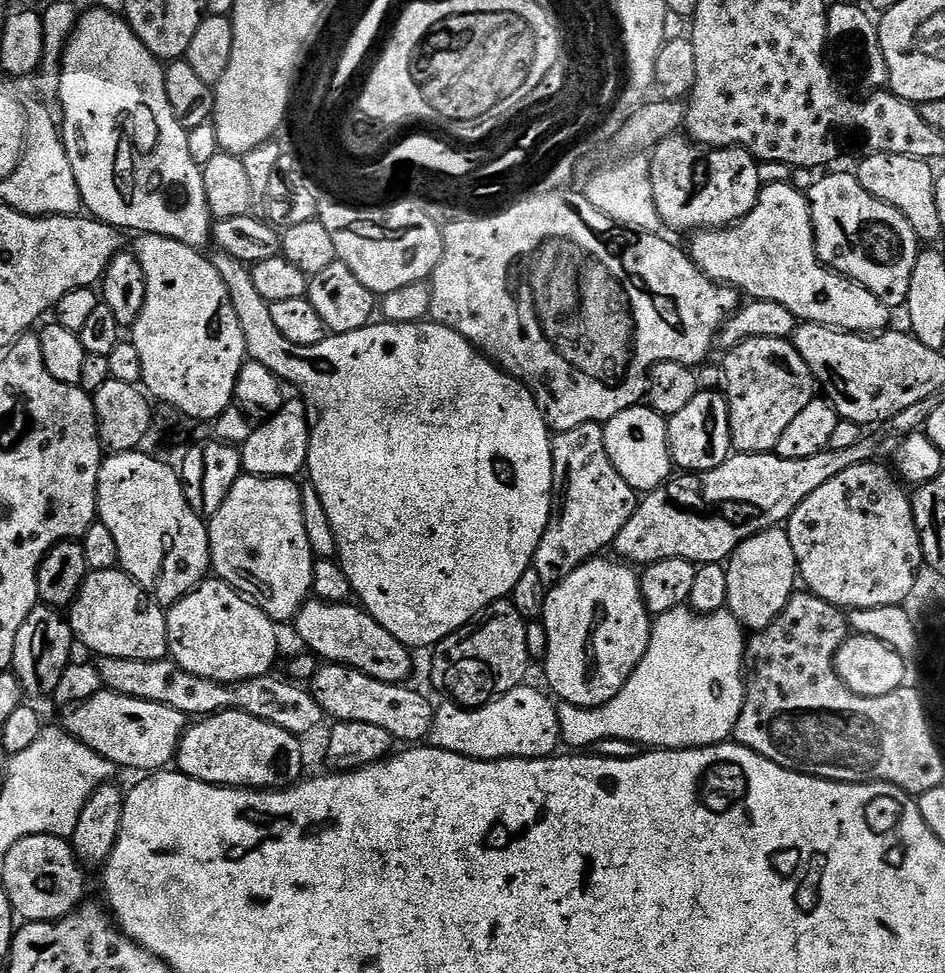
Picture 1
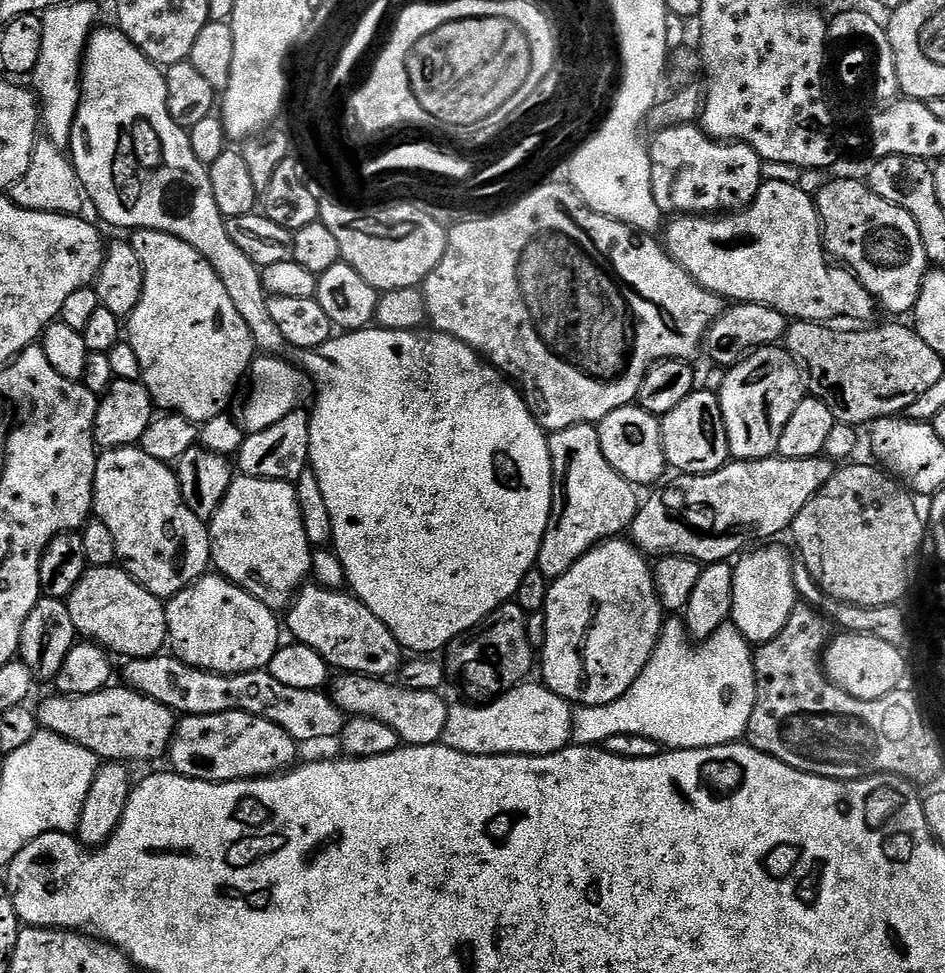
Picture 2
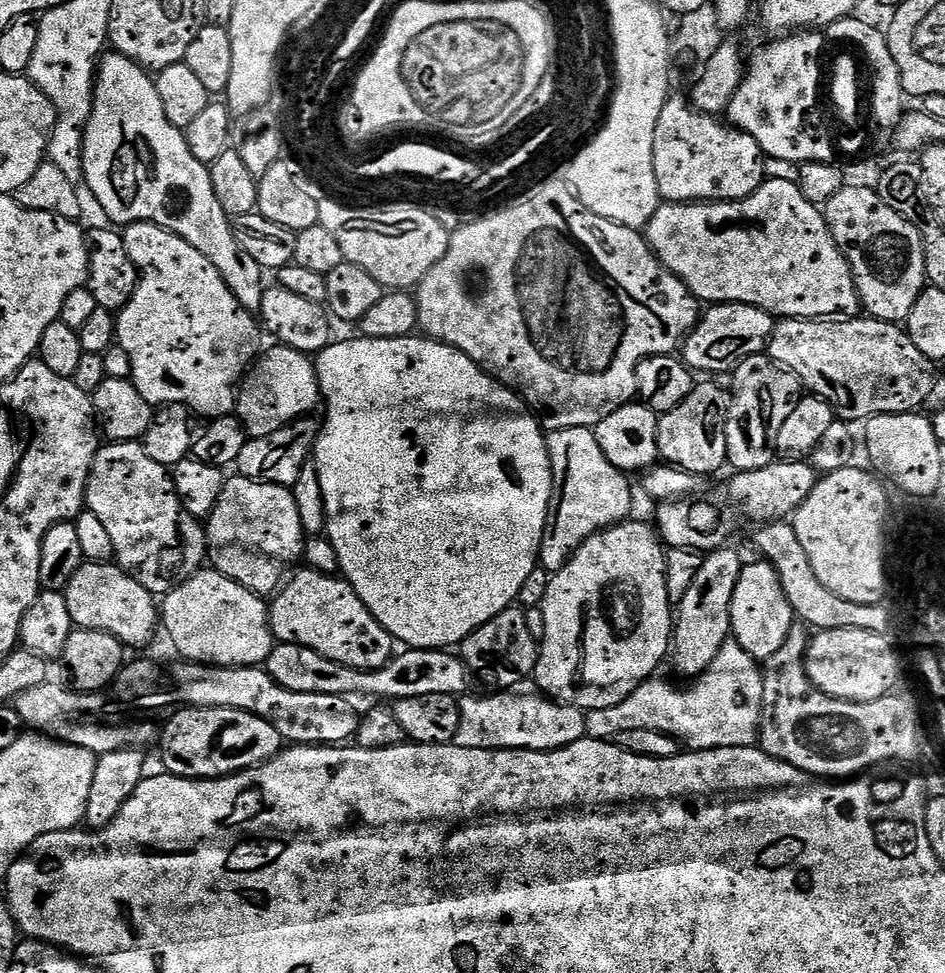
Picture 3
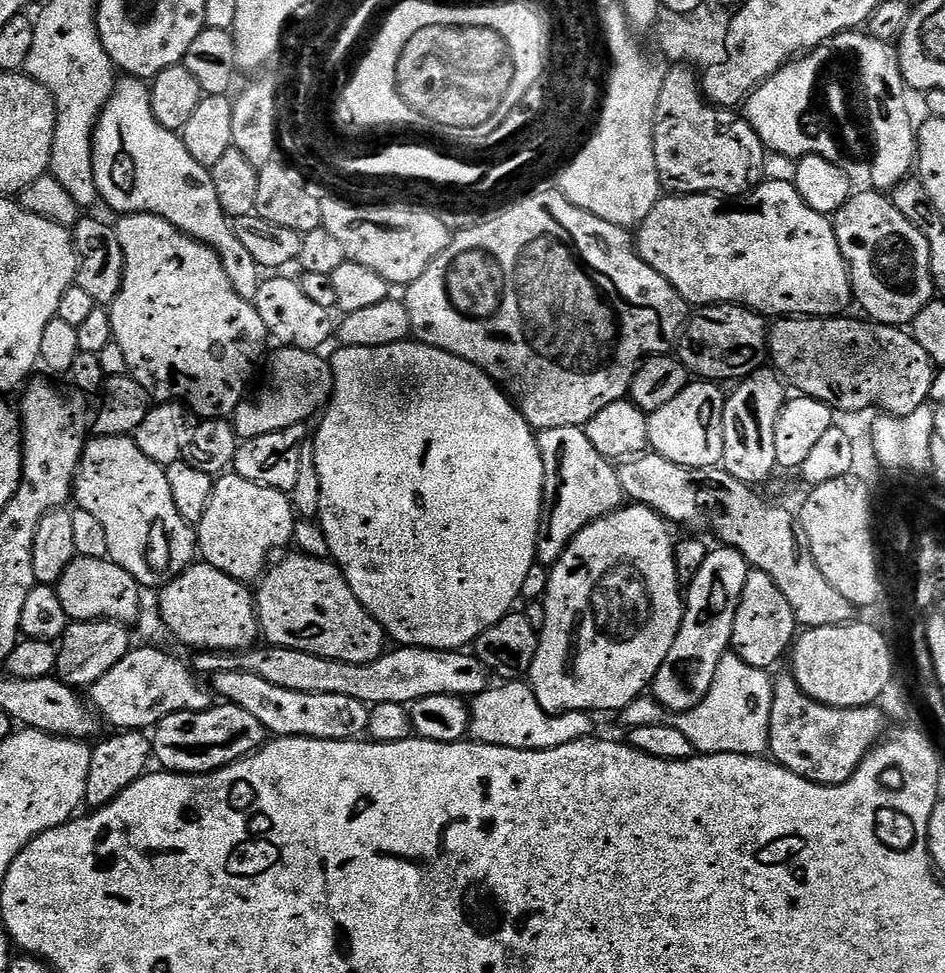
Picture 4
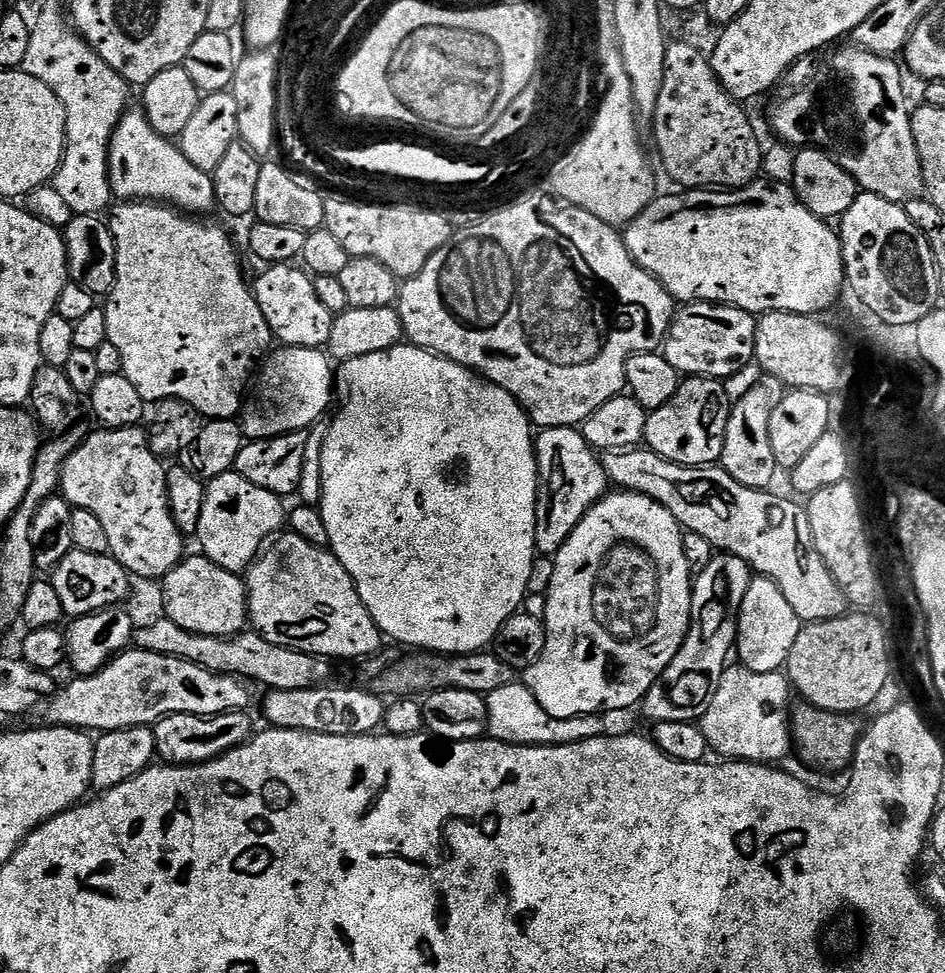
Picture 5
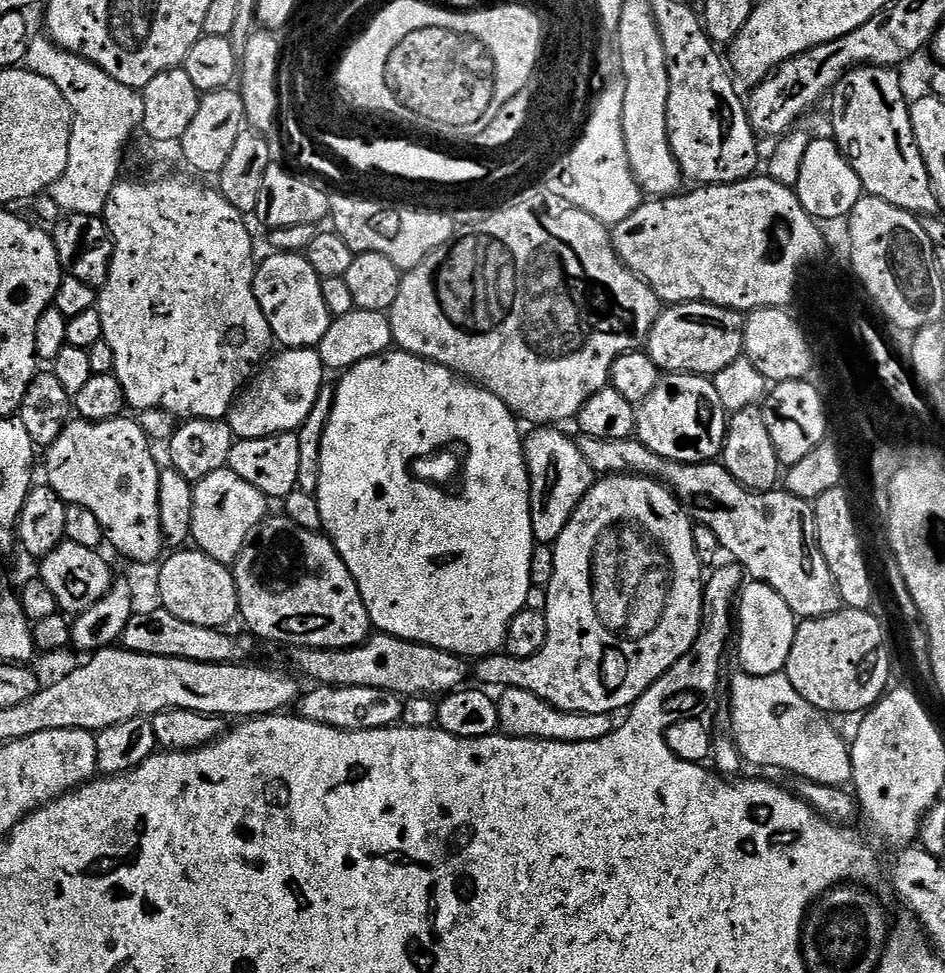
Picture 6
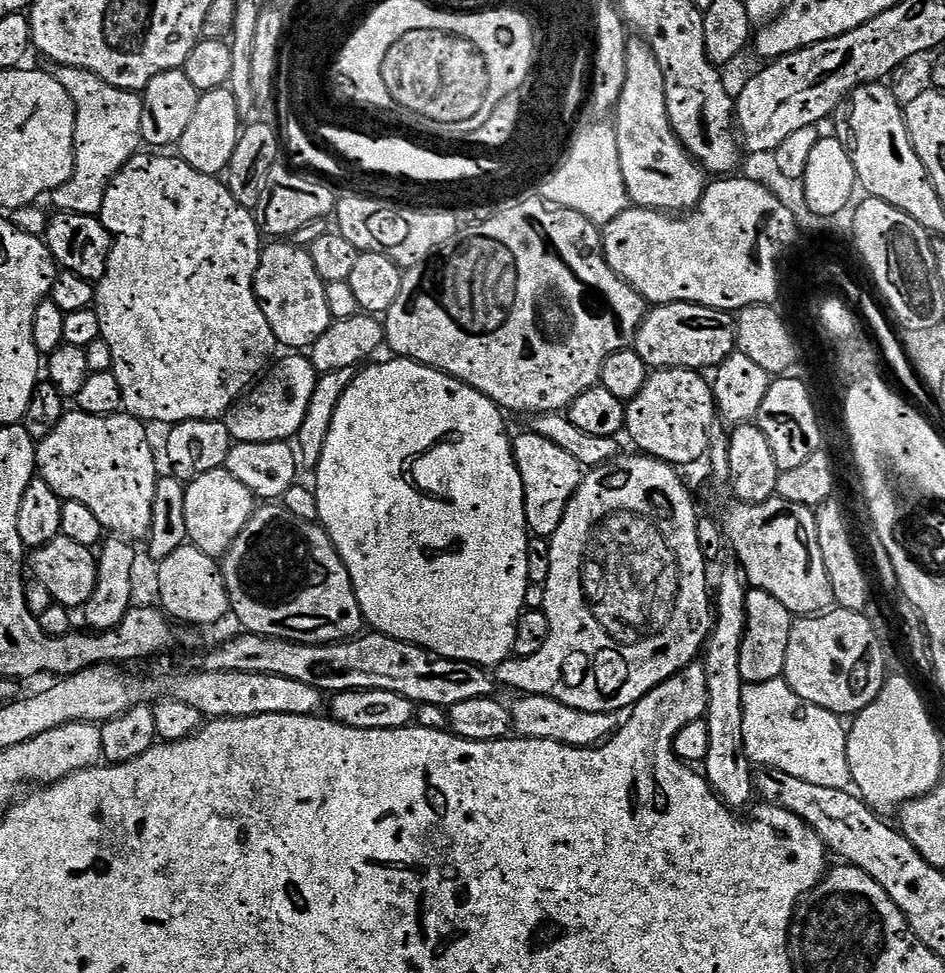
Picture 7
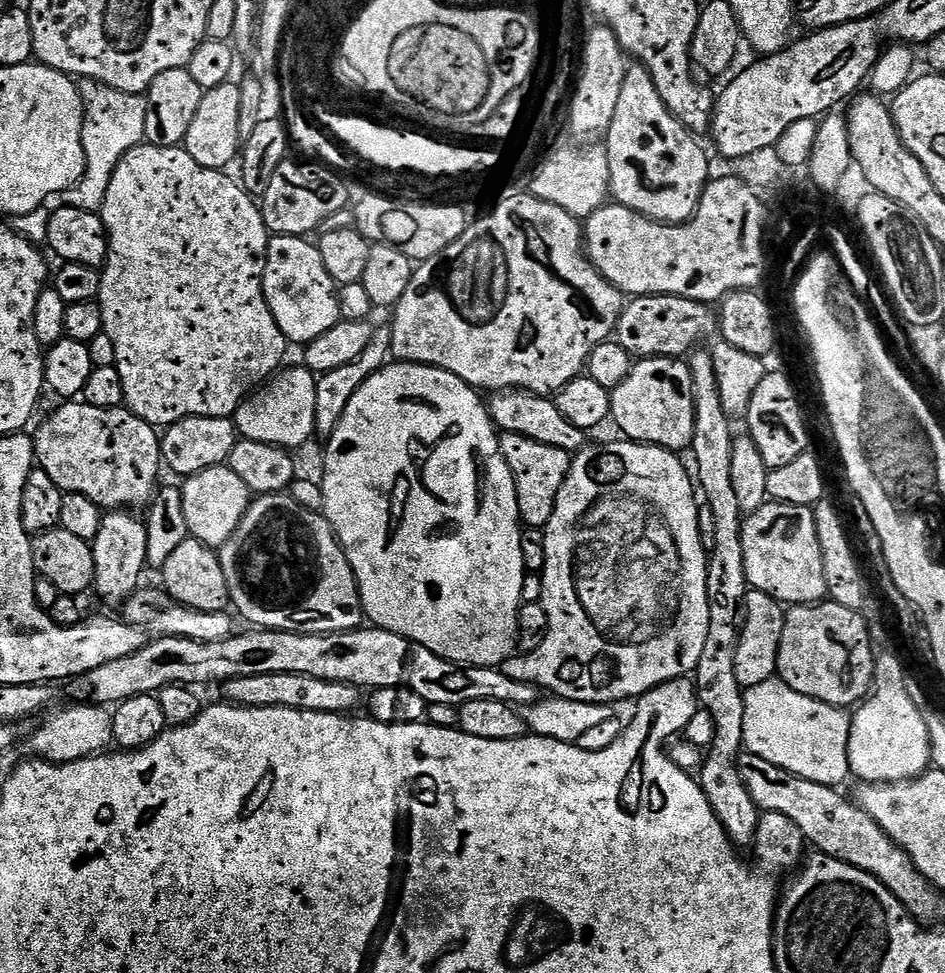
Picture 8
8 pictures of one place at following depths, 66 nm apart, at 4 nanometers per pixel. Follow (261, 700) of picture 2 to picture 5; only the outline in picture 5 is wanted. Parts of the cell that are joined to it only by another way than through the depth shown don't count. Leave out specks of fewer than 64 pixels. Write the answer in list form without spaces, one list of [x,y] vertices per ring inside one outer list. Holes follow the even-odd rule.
[[[321,686],[306,690],[272,690],[264,700],[264,716],[274,728],[317,732],[331,736],[371,736],[384,723],[386,700],[364,688]]]

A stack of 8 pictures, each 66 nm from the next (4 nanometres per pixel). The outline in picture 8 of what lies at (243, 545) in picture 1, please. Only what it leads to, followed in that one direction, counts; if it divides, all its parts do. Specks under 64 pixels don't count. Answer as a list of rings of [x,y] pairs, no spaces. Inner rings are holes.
[[[227,466],[202,470],[187,477],[183,481],[180,493],[189,537],[201,540],[213,550],[220,549],[230,538],[230,534],[238,530],[238,522],[242,522],[250,503],[246,482],[242,482],[242,478],[238,478],[238,474],[234,474],[234,470]]]

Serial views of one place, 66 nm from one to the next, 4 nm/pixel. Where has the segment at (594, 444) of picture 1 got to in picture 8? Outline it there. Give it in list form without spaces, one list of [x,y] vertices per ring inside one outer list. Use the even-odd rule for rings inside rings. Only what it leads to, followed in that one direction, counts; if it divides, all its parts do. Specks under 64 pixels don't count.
[[[513,432],[500,436],[500,447],[504,449],[504,457],[510,470],[516,476],[516,487],[520,490],[520,518],[529,529],[547,529],[548,521],[554,511],[556,497],[564,491],[574,465],[573,453],[558,450],[554,446],[546,446],[542,442],[527,440]]]

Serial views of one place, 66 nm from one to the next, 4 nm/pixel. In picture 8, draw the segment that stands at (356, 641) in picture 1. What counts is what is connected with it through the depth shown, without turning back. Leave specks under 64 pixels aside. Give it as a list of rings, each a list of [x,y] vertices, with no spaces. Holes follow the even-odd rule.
[[[260,494],[255,497],[249,503],[246,514],[242,518],[242,522],[238,522],[238,530],[234,530],[234,534],[230,534],[230,538],[218,549],[218,555],[220,557],[220,565],[222,566],[222,574],[226,574],[226,586],[228,587],[228,599],[230,601],[231,607],[234,609],[237,608],[246,619],[249,620],[249,625],[255,626],[260,630],[267,630],[270,632],[297,632],[298,634],[314,634],[315,636],[325,636],[331,632],[351,632],[363,625],[365,623],[366,617],[364,614],[364,607],[360,605],[360,591],[356,585],[356,579],[354,578],[354,570],[350,566],[350,562],[346,558],[346,554],[340,549],[340,542],[336,539],[336,533],[332,531],[332,524],[329,520],[324,517],[320,512],[311,512],[305,508],[300,508],[298,502],[294,502],[291,498],[291,495],[288,494]]]

